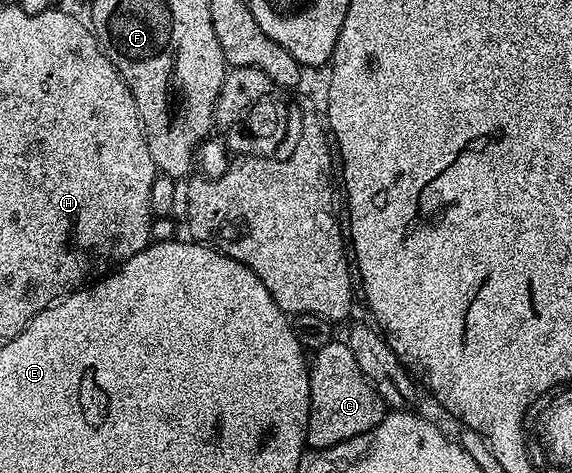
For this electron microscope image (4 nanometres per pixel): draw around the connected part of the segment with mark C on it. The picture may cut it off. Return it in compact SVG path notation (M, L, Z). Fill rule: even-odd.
M333 341L315 351L310 359L308 380L312 402L306 440L309 448L333 447L350 437L373 431L384 420L386 404L370 381L366 381L362 369L358 369L358 361L354 361L354 353L350 353L347 342Z

